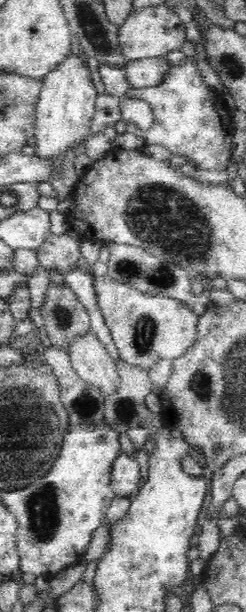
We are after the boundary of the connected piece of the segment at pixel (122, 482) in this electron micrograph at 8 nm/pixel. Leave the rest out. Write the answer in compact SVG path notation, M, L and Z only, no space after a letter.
M120 451L114 460L111 471L110 488L117 497L129 497L138 487L140 468L134 456Z

